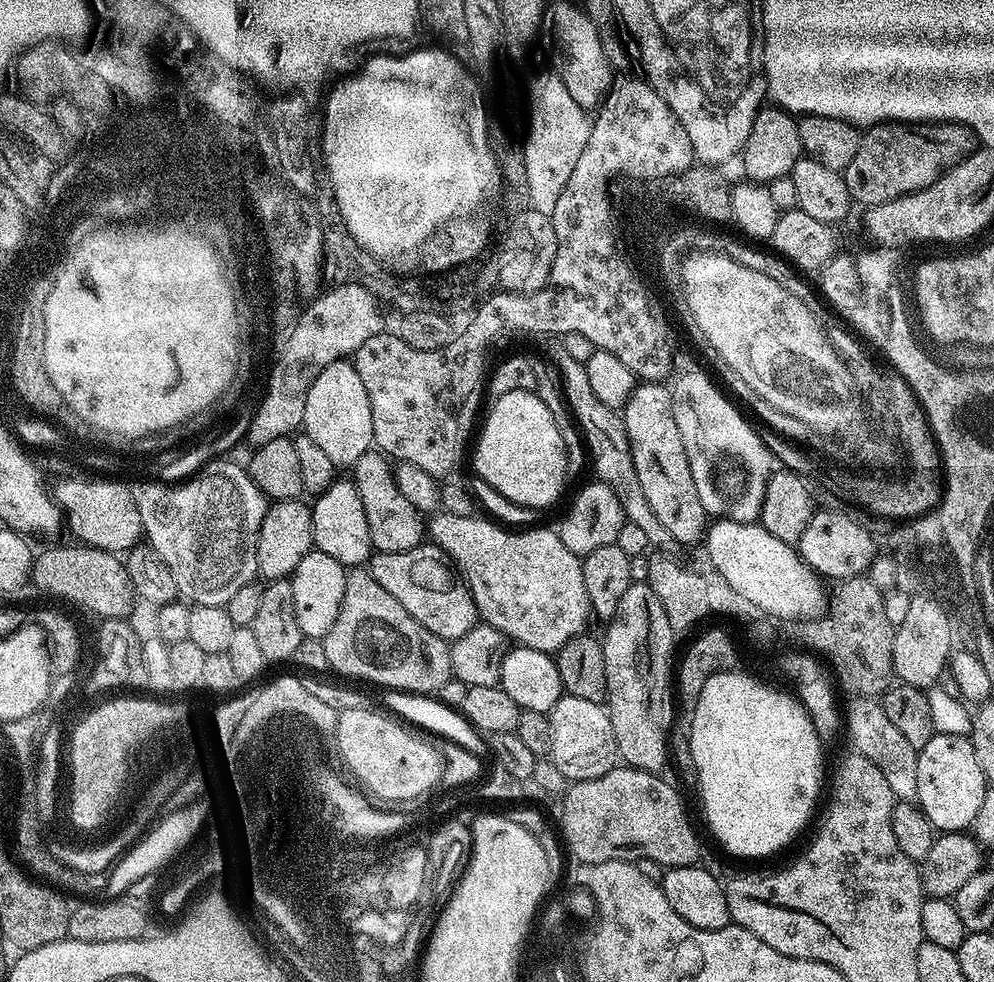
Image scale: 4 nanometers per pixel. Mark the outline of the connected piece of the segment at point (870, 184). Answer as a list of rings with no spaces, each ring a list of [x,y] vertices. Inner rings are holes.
[[[887,122],[874,124],[860,137],[858,154],[843,170],[857,205],[873,206],[910,196],[935,183],[944,172],[978,148],[976,133],[964,124],[947,122]]]

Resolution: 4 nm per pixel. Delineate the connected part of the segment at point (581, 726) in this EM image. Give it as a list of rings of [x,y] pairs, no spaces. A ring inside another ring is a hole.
[[[561,694],[558,702],[548,713],[550,731],[554,734],[554,746],[550,759],[562,770],[569,782],[589,780],[606,774],[617,767],[618,753],[614,726],[610,726],[610,714],[604,704],[586,702],[586,698],[574,698]]]

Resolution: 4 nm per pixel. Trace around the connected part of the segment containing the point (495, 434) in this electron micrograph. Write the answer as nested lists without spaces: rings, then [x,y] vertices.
[[[510,390],[510,394],[497,396],[491,403],[492,409],[484,420],[480,441],[476,444],[475,475],[486,478],[486,482],[490,482],[494,490],[501,492],[512,503],[521,504],[530,510],[544,508],[547,504],[554,503],[564,488],[568,471],[562,434],[554,422],[554,414],[546,410],[546,404],[542,402],[542,398],[538,398],[535,392],[526,390]]]

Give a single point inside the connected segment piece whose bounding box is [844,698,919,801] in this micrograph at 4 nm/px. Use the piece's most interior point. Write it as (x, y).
(873, 735)

